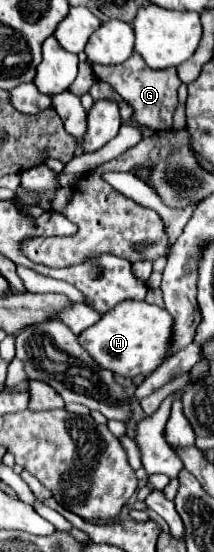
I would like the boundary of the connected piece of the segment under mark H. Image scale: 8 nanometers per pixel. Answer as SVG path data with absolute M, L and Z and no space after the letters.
M121 301L79 335L79 345L89 351L99 367L109 369L119 377L133 377L139 373L149 375L167 357L171 325L173 317L157 305L145 301Z

